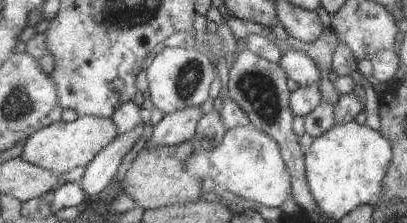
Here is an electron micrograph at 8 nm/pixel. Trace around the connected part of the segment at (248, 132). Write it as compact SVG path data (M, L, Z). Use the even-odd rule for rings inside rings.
M251 123L228 129L215 148L204 149L196 142L196 152L184 161L186 169L201 180L213 178L216 185L235 194L238 200L258 202L268 207L291 207L292 182L278 144Z

